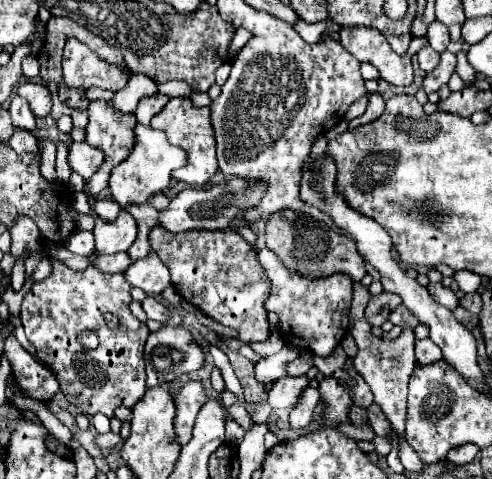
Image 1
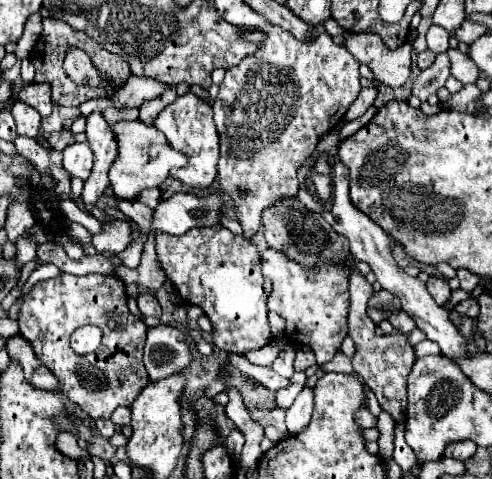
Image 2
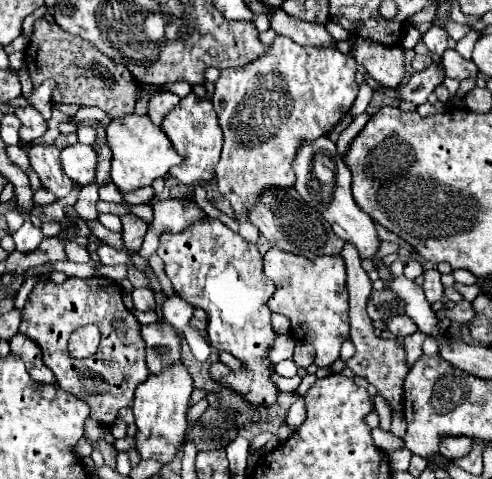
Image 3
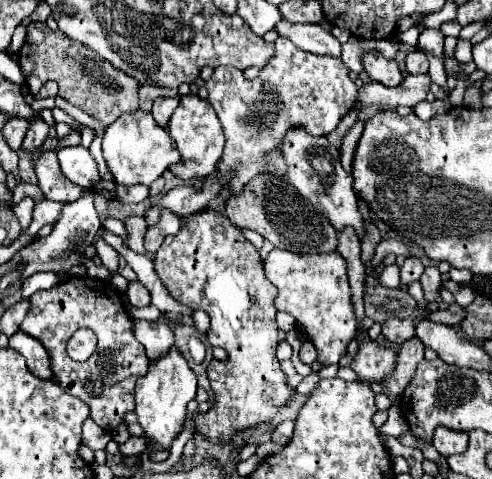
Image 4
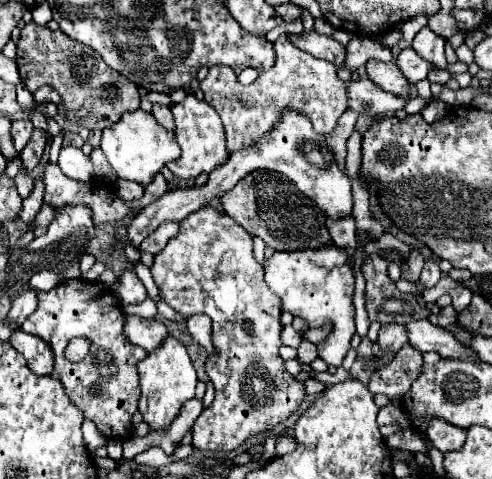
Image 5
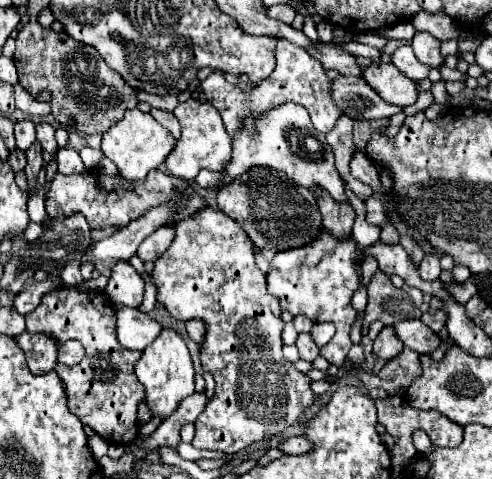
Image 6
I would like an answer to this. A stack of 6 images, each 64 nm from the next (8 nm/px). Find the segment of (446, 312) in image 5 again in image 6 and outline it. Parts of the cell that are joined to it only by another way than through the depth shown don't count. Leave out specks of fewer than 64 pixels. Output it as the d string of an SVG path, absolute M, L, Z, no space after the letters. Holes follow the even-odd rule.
M438 310L436 314L424 314L422 316L422 320L434 330L434 332L442 332L444 330L444 326L446 326L446 312L444 310Z

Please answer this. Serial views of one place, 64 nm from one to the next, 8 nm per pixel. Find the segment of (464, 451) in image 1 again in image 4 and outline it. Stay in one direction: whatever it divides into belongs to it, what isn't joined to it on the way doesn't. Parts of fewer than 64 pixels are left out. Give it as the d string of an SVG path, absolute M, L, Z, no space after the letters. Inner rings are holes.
M436 428L436 436L432 440L432 446L442 456L462 454L468 448L468 434L464 434L464 432L448 432L446 428Z

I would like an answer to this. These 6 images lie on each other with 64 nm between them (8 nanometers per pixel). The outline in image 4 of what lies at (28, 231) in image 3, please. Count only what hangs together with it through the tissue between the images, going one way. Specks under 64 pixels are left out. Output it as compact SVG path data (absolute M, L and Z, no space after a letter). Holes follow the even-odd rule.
M24 198L20 204L16 204L14 208L12 208L12 212L16 214L16 218L18 218L18 222L20 222L20 226L22 226L22 232L30 226L30 222L32 222L32 210L34 210L34 200L32 198Z

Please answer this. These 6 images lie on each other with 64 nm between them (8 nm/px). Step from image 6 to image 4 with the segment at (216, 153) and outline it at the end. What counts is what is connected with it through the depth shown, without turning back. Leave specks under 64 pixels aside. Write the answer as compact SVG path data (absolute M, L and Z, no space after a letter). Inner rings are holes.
M196 94L182 96L180 106L170 116L166 130L174 138L176 148L182 156L182 160L170 168L174 176L178 176L182 180L192 180L192 178L206 178L212 172L216 172L216 164L220 162L222 148L224 148L224 132L220 128L220 120L218 120L212 104L208 104L208 100L202 100Z

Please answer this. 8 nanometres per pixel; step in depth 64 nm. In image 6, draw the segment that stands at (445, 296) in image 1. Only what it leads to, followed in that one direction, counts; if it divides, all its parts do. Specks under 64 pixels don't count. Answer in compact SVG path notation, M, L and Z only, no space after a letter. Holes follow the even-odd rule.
M426 254L424 260L420 262L418 272L420 272L420 278L426 280L426 282L438 280L438 278L440 278L440 272L442 272L440 262L438 262L438 256L436 256L436 254Z

